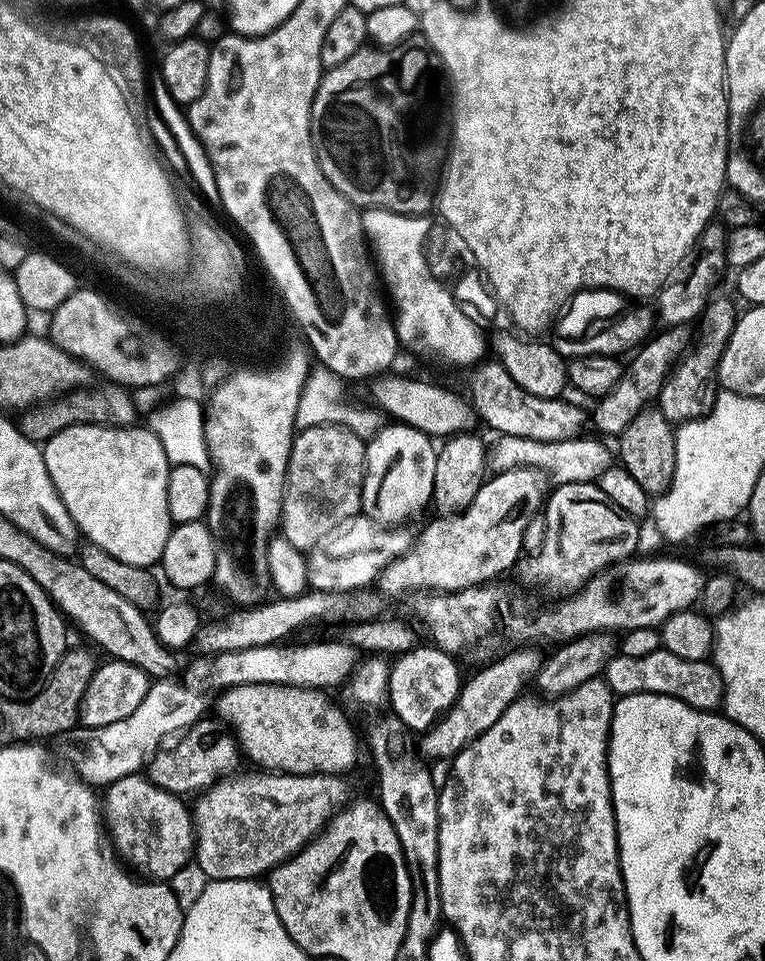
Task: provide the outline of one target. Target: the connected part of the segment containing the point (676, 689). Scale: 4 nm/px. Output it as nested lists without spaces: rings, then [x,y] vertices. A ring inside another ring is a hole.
[[[664,647],[646,658],[626,658],[619,654],[604,667],[602,679],[608,684],[613,697],[633,696],[639,692],[653,692],[659,696],[673,696],[692,708],[716,710],[724,699],[724,683],[715,663],[708,660],[687,660],[670,654]]]

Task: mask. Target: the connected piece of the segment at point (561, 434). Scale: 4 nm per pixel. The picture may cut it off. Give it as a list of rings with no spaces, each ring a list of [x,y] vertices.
[[[480,362],[471,369],[468,376],[470,404],[477,417],[496,431],[506,436],[525,436],[553,444],[556,440],[571,440],[586,424],[586,412],[578,405],[566,404],[562,398],[551,400],[545,396],[531,396],[512,381],[510,374],[499,362]]]

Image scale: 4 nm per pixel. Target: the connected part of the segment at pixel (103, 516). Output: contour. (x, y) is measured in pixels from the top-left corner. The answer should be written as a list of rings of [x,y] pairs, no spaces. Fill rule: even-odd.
[[[71,424],[43,441],[46,470],[66,510],[81,533],[91,543],[102,546],[106,554],[122,558],[139,568],[148,568],[161,559],[173,522],[166,506],[166,486],[170,463],[158,436],[148,426],[143,428],[112,428],[102,424]]]

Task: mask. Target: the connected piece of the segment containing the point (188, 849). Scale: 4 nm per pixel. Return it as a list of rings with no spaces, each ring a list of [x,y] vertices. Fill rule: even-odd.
[[[144,774],[118,778],[107,785],[106,792],[106,816],[112,819],[117,844],[152,875],[149,877],[168,882],[187,866],[188,860],[190,864],[198,843],[198,829],[189,805],[187,808],[179,795],[156,785]]]

